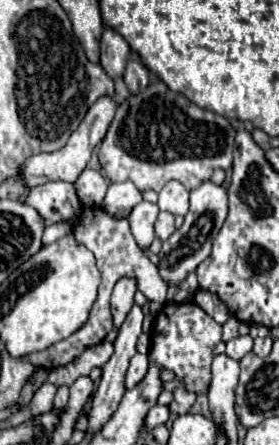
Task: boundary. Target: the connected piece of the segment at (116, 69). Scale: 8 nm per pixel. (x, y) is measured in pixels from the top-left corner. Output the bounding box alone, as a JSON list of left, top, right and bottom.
[101,25,129,77]

